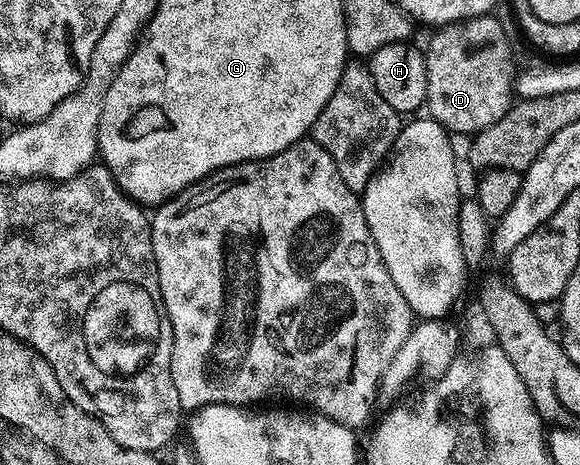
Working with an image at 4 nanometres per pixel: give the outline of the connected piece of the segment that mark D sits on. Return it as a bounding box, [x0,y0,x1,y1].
[424,16,516,135]

